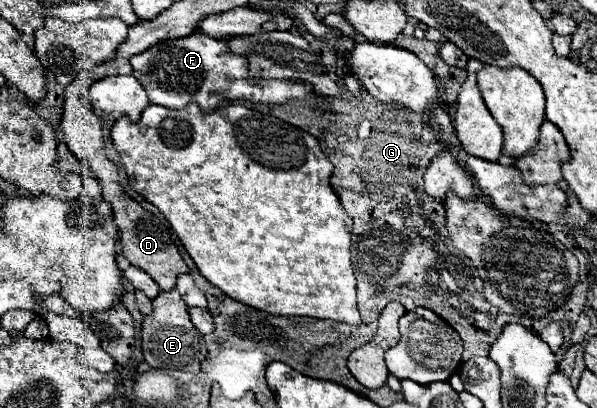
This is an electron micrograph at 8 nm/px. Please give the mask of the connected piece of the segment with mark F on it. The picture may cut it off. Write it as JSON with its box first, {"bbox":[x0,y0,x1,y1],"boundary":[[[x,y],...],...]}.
{"bbox":[130,32,316,112],"boundary":[[[200,32],[154,44],[142,54],[132,56],[130,64],[134,68],[134,78],[148,92],[150,102],[168,108],[184,108],[188,102],[198,102],[204,112],[212,112],[226,102],[242,98],[246,102],[282,104],[288,98],[304,98],[310,102],[310,98],[316,96],[310,88],[304,88],[304,84],[288,84],[288,80],[248,80],[248,76],[244,76],[248,64],[244,64],[240,56],[232,56],[224,40]]]}

